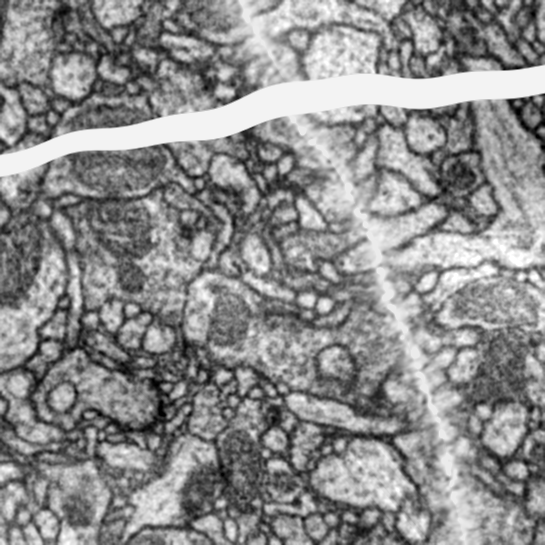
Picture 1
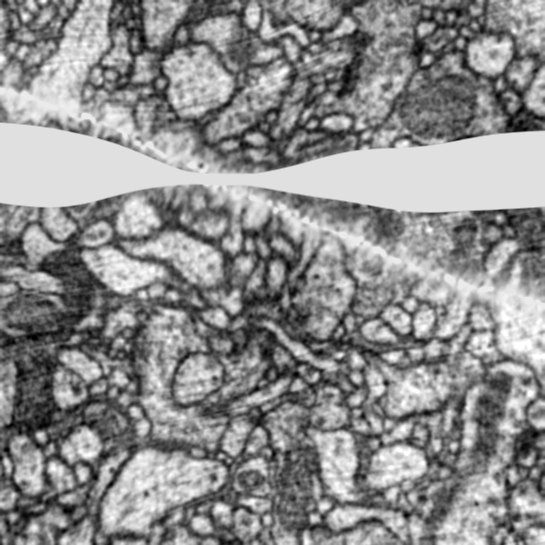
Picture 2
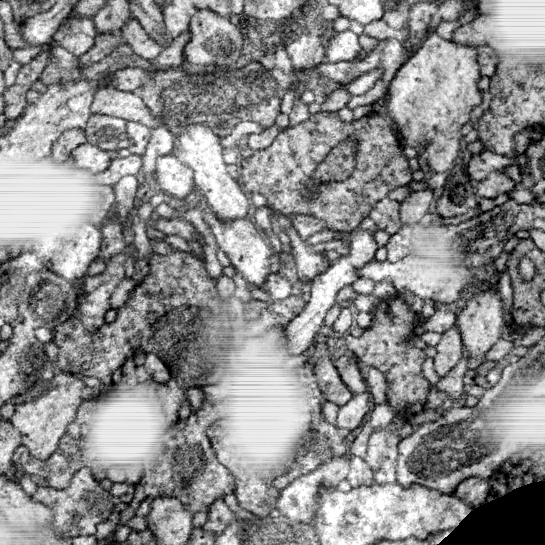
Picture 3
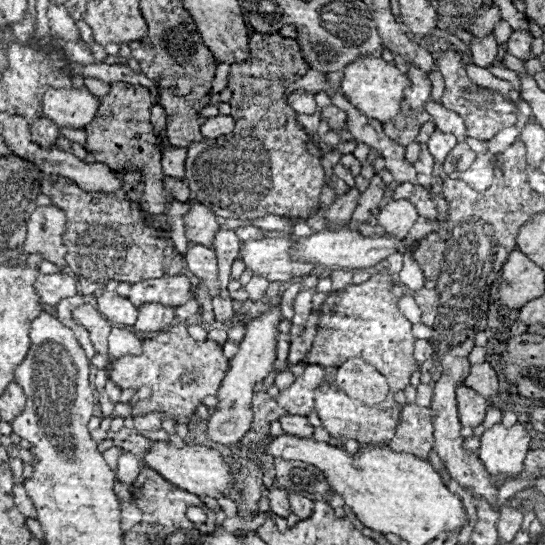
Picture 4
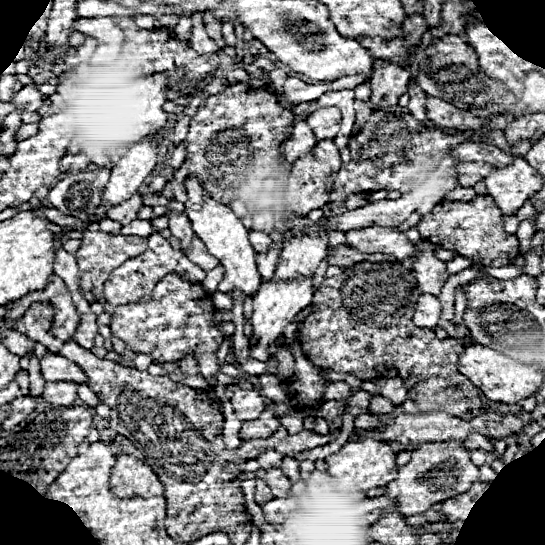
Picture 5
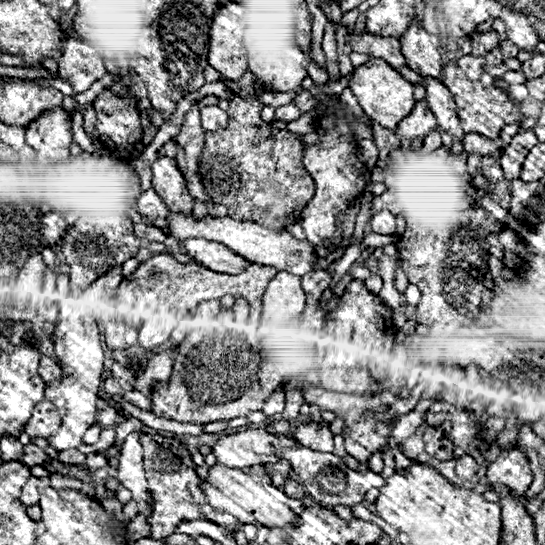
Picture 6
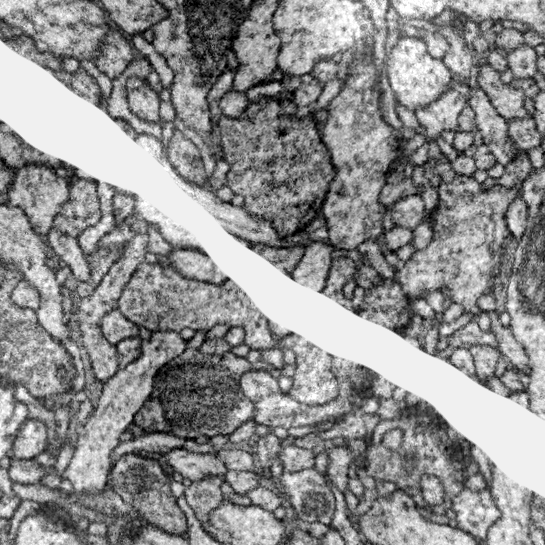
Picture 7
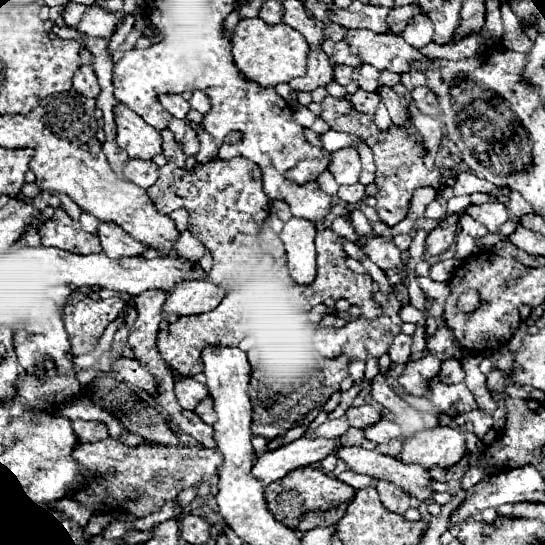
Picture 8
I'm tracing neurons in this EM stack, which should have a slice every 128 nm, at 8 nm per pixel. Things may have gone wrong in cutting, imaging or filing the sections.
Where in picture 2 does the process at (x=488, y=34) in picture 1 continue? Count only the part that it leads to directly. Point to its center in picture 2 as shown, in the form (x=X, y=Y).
(x=43, y=48)

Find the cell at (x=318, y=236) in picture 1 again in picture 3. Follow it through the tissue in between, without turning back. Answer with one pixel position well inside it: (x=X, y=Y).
(x=180, y=226)

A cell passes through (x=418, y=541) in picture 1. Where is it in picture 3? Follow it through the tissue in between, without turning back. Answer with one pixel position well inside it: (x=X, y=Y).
(x=488, y=60)

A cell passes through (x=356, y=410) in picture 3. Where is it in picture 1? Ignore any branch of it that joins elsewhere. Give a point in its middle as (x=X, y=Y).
(x=112, y=315)

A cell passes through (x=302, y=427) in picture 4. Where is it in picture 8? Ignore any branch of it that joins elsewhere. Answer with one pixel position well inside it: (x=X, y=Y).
(x=415, y=380)

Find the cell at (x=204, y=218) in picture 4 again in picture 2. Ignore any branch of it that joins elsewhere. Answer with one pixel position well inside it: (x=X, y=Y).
(x=324, y=293)

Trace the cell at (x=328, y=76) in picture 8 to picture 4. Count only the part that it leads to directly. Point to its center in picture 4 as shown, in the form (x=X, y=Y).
(x=420, y=93)

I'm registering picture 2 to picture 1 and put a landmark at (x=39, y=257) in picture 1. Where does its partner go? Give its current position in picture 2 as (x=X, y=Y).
(x=519, y=270)

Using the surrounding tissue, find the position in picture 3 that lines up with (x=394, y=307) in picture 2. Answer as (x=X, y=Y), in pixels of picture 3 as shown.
(x=327, y=395)

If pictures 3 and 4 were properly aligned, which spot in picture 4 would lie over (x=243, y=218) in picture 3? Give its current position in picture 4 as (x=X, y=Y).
(x=333, y=262)

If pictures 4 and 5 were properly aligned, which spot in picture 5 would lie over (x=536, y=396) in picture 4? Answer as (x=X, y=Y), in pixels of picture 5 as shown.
(x=24, y=424)

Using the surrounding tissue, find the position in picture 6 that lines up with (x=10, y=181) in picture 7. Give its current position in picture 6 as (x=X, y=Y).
(x=18, y=149)

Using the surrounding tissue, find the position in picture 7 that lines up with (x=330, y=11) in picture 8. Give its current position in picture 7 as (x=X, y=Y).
(x=493, y=87)

